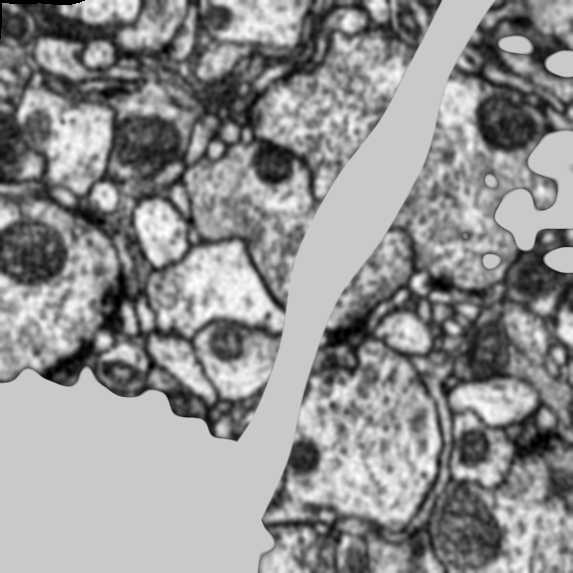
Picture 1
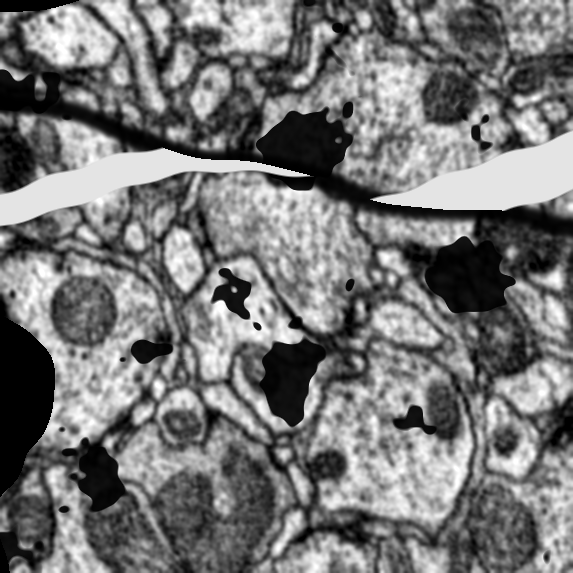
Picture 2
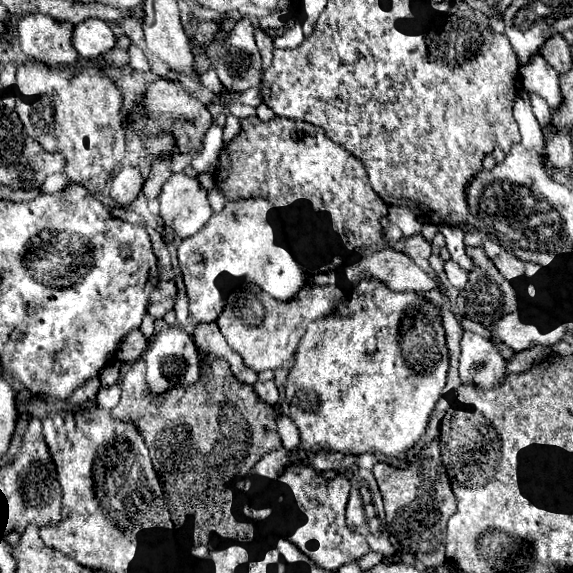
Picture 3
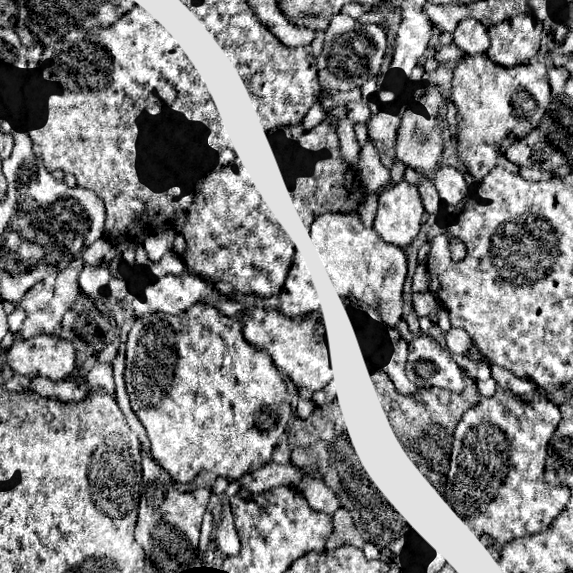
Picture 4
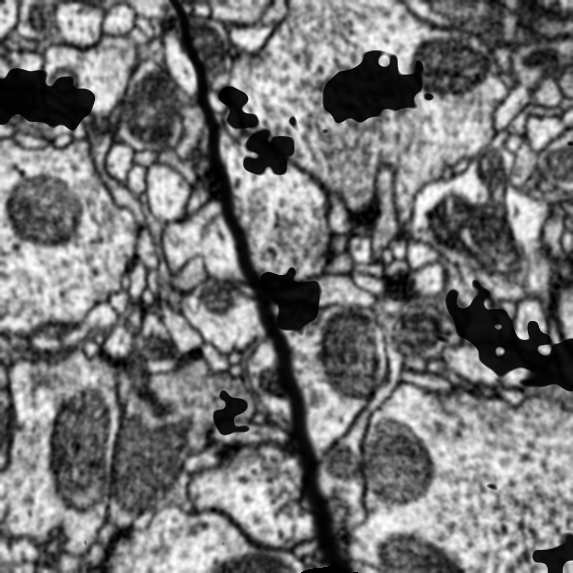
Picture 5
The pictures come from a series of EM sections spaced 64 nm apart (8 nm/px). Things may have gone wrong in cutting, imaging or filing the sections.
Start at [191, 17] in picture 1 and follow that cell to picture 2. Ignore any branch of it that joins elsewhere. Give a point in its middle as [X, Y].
[185, 59]

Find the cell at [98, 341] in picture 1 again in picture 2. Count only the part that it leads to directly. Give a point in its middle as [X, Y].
[159, 389]

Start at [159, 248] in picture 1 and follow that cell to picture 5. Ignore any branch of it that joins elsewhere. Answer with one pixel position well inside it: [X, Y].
[167, 191]

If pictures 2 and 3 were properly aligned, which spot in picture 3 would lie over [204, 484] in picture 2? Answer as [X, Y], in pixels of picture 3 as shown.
[190, 421]

